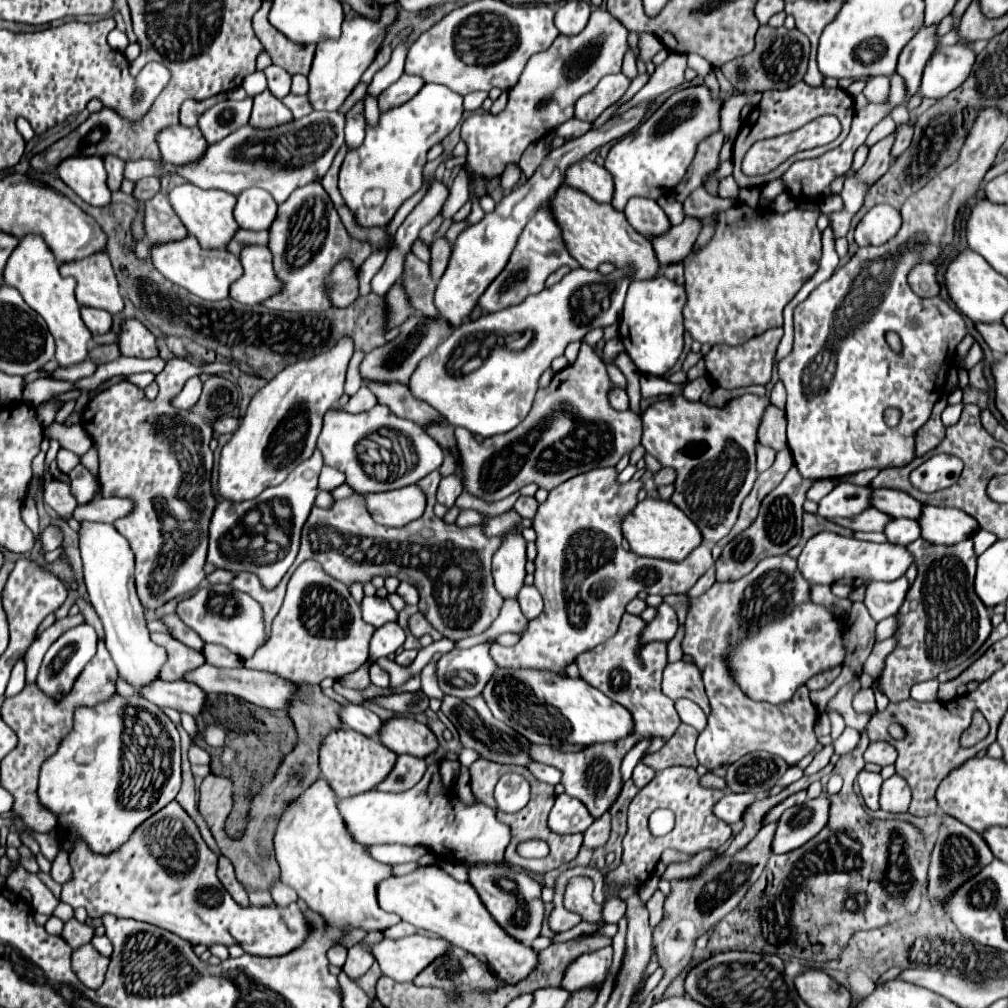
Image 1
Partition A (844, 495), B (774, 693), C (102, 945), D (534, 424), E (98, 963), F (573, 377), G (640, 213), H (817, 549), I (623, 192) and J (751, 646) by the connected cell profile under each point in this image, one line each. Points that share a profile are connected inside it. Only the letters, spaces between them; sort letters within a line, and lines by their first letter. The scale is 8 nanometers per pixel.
A
B J
C
D F
E
G
H
I

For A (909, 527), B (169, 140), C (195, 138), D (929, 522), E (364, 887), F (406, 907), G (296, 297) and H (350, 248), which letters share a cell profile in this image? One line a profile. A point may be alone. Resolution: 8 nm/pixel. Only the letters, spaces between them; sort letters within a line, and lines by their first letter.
A
B C
D
E
F
G H

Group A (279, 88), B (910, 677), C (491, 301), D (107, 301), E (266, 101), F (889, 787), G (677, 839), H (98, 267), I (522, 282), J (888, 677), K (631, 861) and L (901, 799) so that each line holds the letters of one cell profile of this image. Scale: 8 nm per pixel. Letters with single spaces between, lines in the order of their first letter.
A
B J
C I
D H
E
F L
G K

